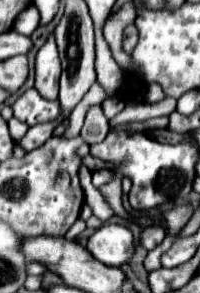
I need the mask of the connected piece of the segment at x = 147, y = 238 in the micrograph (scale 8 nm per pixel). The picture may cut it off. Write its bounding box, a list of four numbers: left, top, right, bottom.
[139,226,165,250]

